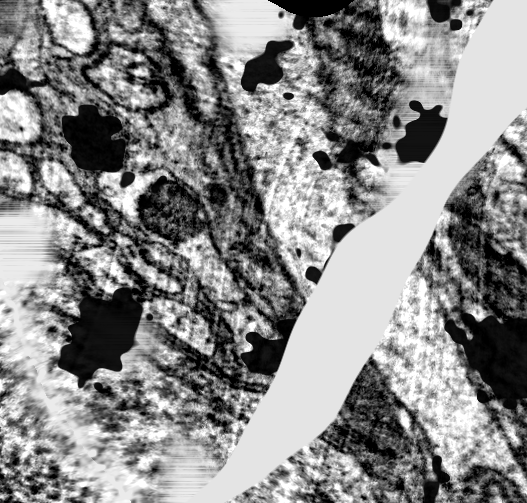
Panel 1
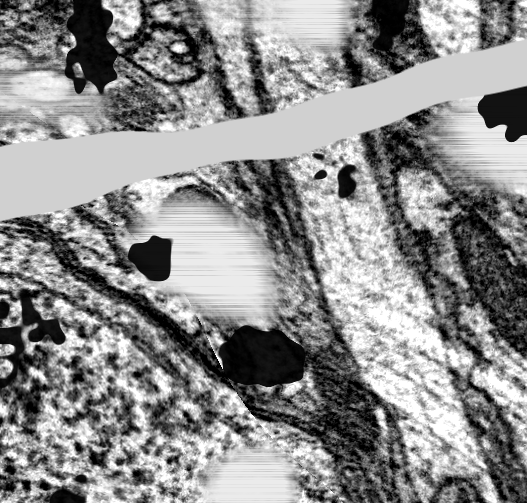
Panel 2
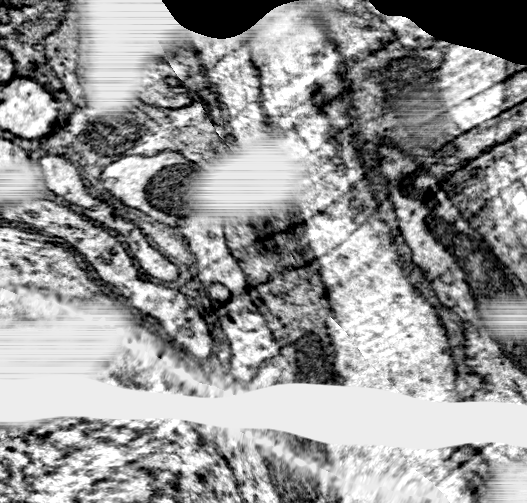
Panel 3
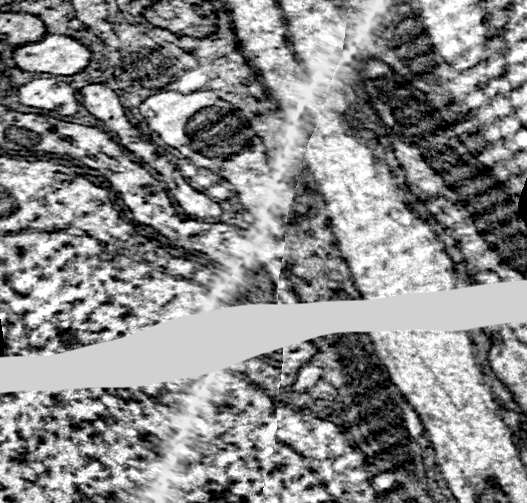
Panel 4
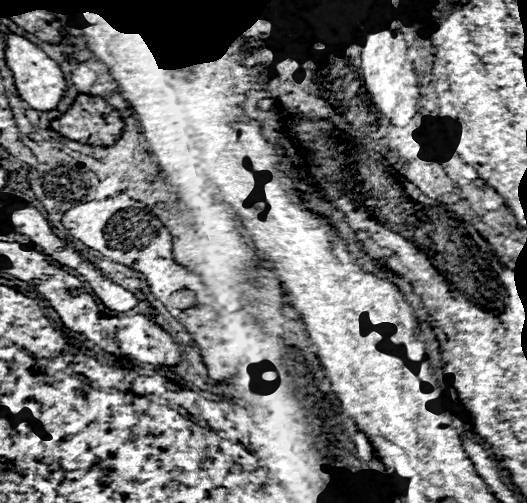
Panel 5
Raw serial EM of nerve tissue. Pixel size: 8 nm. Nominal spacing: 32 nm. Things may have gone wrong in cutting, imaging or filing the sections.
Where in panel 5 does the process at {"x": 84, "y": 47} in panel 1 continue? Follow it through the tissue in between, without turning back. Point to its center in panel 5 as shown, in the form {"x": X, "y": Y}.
{"x": 39, "y": 82}

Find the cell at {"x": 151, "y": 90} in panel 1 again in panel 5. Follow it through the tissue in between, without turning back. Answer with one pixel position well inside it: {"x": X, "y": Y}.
{"x": 91, "y": 120}

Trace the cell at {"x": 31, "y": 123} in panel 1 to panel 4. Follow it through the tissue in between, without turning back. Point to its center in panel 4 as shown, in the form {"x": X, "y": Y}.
{"x": 55, "y": 55}

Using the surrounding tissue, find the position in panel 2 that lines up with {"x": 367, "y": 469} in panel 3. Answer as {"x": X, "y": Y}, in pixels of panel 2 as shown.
{"x": 411, "y": 409}

